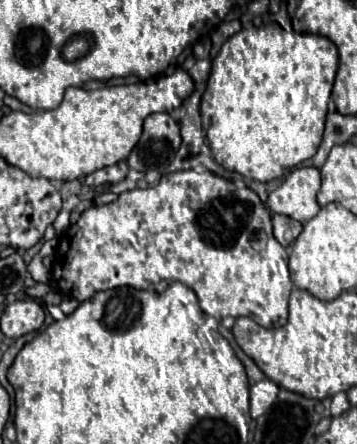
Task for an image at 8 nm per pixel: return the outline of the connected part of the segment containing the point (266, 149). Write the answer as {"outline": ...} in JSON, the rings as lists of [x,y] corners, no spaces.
{"outline":[[[267,24],[263,28],[243,28],[233,34],[213,60],[199,106],[203,130],[217,164],[259,182],[281,178],[281,172],[295,168],[317,152],[323,138],[327,102],[339,66],[337,48],[325,36],[281,32],[285,30],[279,28],[279,24]]]}

